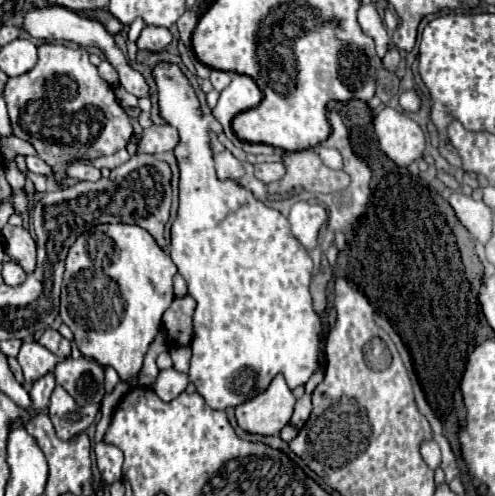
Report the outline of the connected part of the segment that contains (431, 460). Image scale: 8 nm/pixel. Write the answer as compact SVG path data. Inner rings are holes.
M430 440L430 442L424 442L424 444L420 446L420 450L422 450L424 462L426 462L432 470L436 470L436 468L440 466L440 448L438 448L438 444L436 444L434 440Z

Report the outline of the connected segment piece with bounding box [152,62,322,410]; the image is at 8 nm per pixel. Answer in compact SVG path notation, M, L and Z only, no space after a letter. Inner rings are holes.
M158 62L152 70L152 78L158 90L160 116L176 128L180 136L174 148L180 168L180 204L178 216L172 224L170 256L188 284L188 294L198 302L194 312L192 362L188 372L190 382L196 386L196 392L206 400L206 404L216 410L238 406L262 394L278 374L286 378L290 390L304 386L320 366L318 356L322 324L312 308L312 296L308 290L314 266L312 258L292 236L290 222L282 212L258 200L252 190L234 178L220 180L216 176L210 132L220 134L222 126L214 116L202 114L200 100L180 66Z

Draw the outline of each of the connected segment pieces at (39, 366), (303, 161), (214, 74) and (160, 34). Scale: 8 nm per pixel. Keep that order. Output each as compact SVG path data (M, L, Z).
M26 340L26 342L22 342L20 354L18 354L18 364L22 366L26 384L30 386L38 378L52 372L54 366L58 364L58 358L50 350L46 350L42 344Z
M314 150L286 152L282 164L286 166L286 174L278 182L268 184L270 194L288 194L294 188L328 194L346 188L350 182L344 170L330 170L324 166Z
M212 70L210 72L210 82L220 92L220 90L224 90L230 84L230 74L228 72L222 72L222 70Z
M144 26L136 44L138 44L138 48L144 48L144 50L164 50L170 40L172 40L172 34L168 32L168 28Z

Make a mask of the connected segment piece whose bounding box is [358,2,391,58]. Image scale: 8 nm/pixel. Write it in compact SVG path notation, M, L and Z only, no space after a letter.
M372 2L362 4L360 10L358 10L358 22L360 22L362 30L368 36L372 36L376 44L376 53L380 58L383 58L388 50L391 39L384 28L382 16L376 10L376 4L372 4Z

